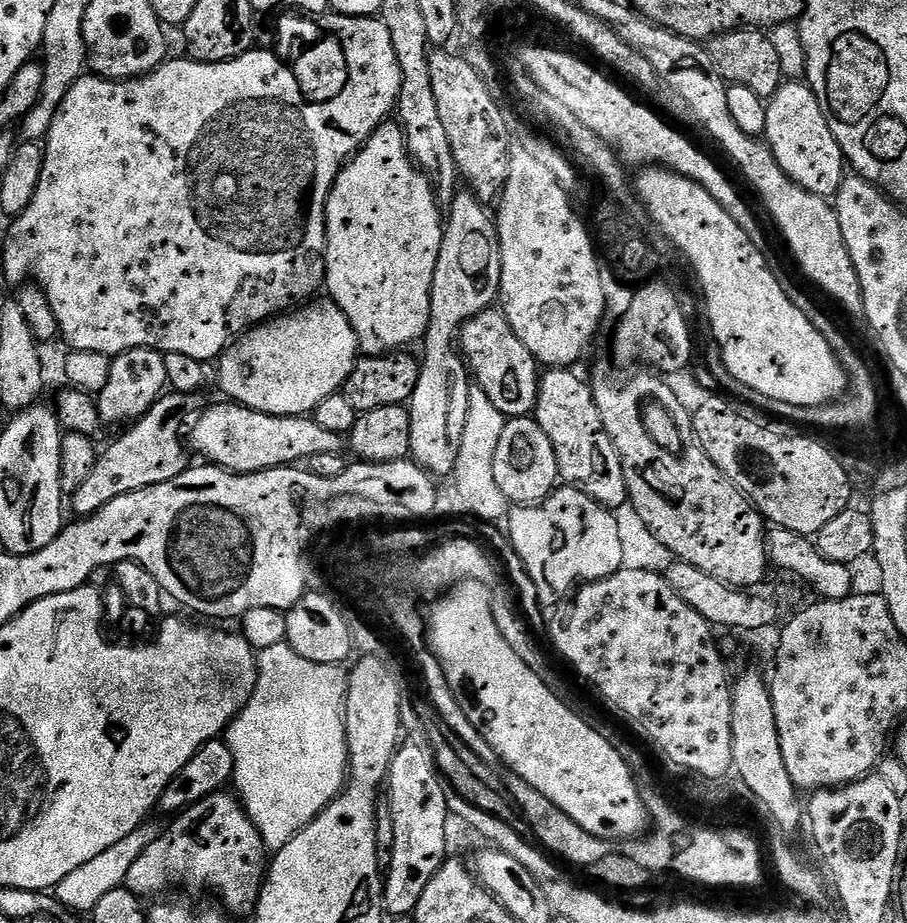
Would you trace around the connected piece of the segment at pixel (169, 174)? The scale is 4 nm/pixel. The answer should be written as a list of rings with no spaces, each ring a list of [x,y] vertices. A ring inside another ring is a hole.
[[[332,14],[330,22],[332,28],[342,29],[354,71],[348,92],[344,92],[336,104],[327,104],[325,108],[308,108],[308,104],[300,100],[292,76],[280,68],[281,57],[264,56],[259,50],[243,52],[238,58],[217,64],[203,64],[201,60],[191,58],[168,58],[145,76],[110,80],[99,74],[85,74],[70,86],[43,145],[44,165],[38,190],[24,213],[11,221],[12,229],[4,240],[4,276],[13,286],[19,286],[29,278],[40,285],[50,302],[50,310],[54,310],[54,318],[58,318],[60,336],[71,351],[115,358],[126,350],[152,348],[163,354],[186,354],[201,362],[215,361],[237,336],[273,316],[311,301],[319,293],[316,292],[319,288],[321,291],[324,249],[328,247],[324,211],[332,183],[341,168],[364,147],[372,131],[385,123],[391,112],[393,115],[404,81],[398,66],[398,54],[394,54],[394,42],[390,42],[390,30],[386,30],[383,20]]]

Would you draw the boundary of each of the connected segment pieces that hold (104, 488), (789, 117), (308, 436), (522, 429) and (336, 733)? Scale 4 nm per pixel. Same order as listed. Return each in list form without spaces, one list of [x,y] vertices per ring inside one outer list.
[[[169,391],[157,400],[145,416],[125,427],[121,431],[125,432],[105,452],[103,449],[97,455],[90,478],[70,496],[71,511],[73,508],[75,515],[80,518],[93,516],[102,510],[102,506],[106,506],[106,502],[114,502],[114,498],[122,498],[122,494],[170,482],[170,478],[178,478],[178,474],[185,472],[190,460],[184,457],[186,440],[180,437],[180,431],[184,428],[184,419],[201,407],[199,398],[196,394]]]
[[[785,82],[767,101],[767,105],[763,139],[778,166],[807,192],[825,198],[835,197],[846,179],[846,161],[836,135],[830,130],[828,113],[821,97],[807,83]]]
[[[235,402],[223,403],[216,404],[213,408],[205,407],[199,413],[200,421],[192,428],[190,444],[204,455],[203,459],[207,463],[214,464],[217,468],[225,468],[227,472],[265,472],[271,468],[299,465],[299,460],[308,460],[311,456],[336,456],[343,448],[345,451],[345,437],[334,434],[334,430],[325,430],[324,427],[318,426],[318,422],[311,415],[271,416],[258,410],[243,408]]]
[[[513,416],[505,423],[502,439],[498,442],[498,450],[494,454],[494,478],[498,482],[498,490],[502,490],[505,498],[516,506],[539,504],[556,491],[560,480],[558,458],[546,430],[542,430],[542,426],[538,426],[532,416]]]
[[[288,643],[259,649],[256,688],[246,706],[228,725],[226,741],[233,752],[234,788],[254,822],[269,853],[275,854],[301,828],[316,819],[346,787],[348,739],[344,725],[344,700],[348,697],[348,672],[338,664],[319,664],[302,658]]]

